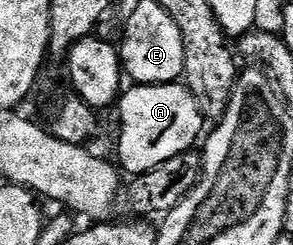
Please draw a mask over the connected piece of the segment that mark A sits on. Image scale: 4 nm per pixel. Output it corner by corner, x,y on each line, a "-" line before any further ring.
135,84
130,88
121,94
120,104
117,106
118,113
122,116
122,130
118,133
117,164
123,170
126,168
130,175
147,173
152,171
152,167
160,167
164,159
191,152
197,146
194,144
197,143
198,136
199,141
203,136
204,118
200,107
196,107
196,99
192,99
185,84

